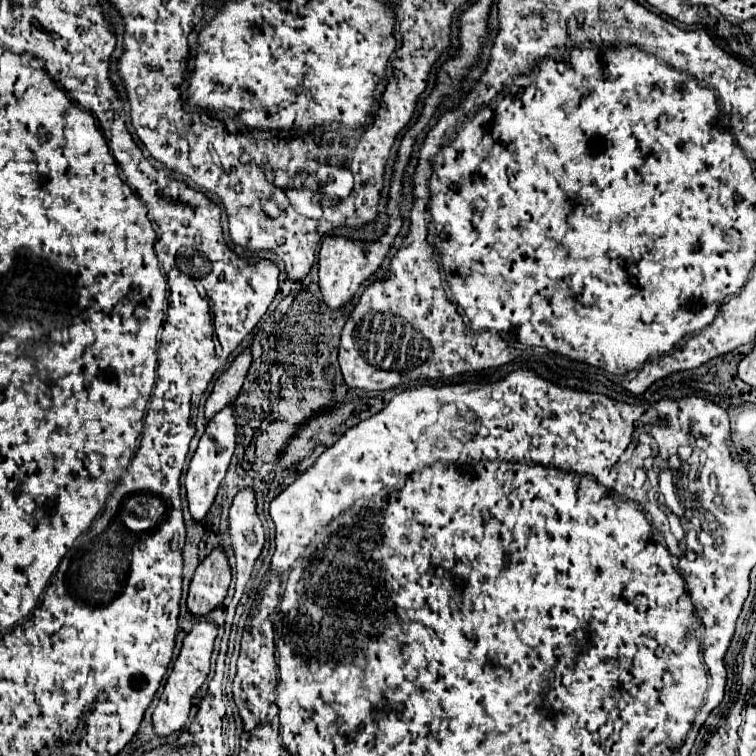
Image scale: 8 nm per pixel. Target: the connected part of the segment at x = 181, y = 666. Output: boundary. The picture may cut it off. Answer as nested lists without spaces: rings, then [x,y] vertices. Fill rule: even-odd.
[[[204,618],[184,638],[182,652],[174,662],[174,668],[172,668],[166,684],[164,684],[162,696],[160,696],[158,706],[154,710],[154,730],[156,730],[156,734],[168,736],[168,734],[178,732],[186,724],[188,712],[190,712],[190,706],[192,706],[192,696],[196,694],[196,690],[202,686],[202,682],[206,680],[206,676],[210,672],[210,656],[212,656],[216,634],[218,634],[216,622],[210,620],[210,618]]]

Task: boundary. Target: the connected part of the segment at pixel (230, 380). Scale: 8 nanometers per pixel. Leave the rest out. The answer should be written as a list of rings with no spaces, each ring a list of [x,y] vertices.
[[[246,348],[234,358],[234,362],[228,366],[228,370],[218,376],[218,380],[214,382],[214,390],[206,402],[206,420],[210,420],[214,416],[214,412],[222,410],[222,406],[226,406],[226,402],[236,400],[236,396],[242,388],[244,376],[250,368],[250,362],[252,362],[252,354],[250,354],[250,348]]]

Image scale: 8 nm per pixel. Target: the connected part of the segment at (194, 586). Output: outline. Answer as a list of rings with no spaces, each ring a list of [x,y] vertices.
[[[222,546],[214,548],[196,568],[188,592],[188,610],[194,616],[206,616],[222,604],[230,584],[230,562]]]

